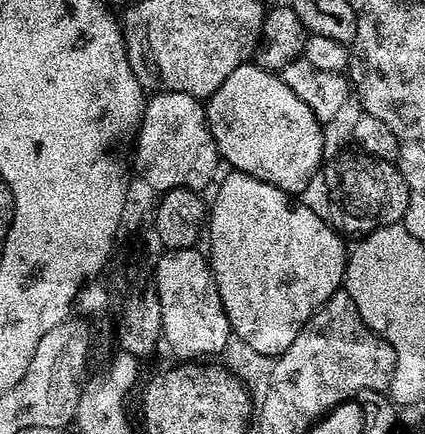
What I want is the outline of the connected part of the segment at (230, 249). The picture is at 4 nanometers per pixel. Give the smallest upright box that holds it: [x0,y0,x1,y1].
[209,170,348,358]

